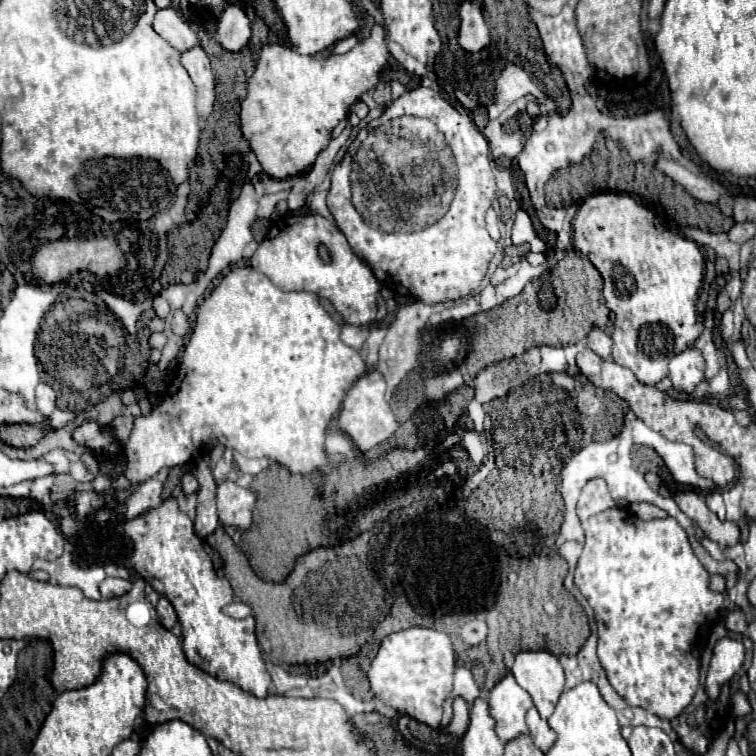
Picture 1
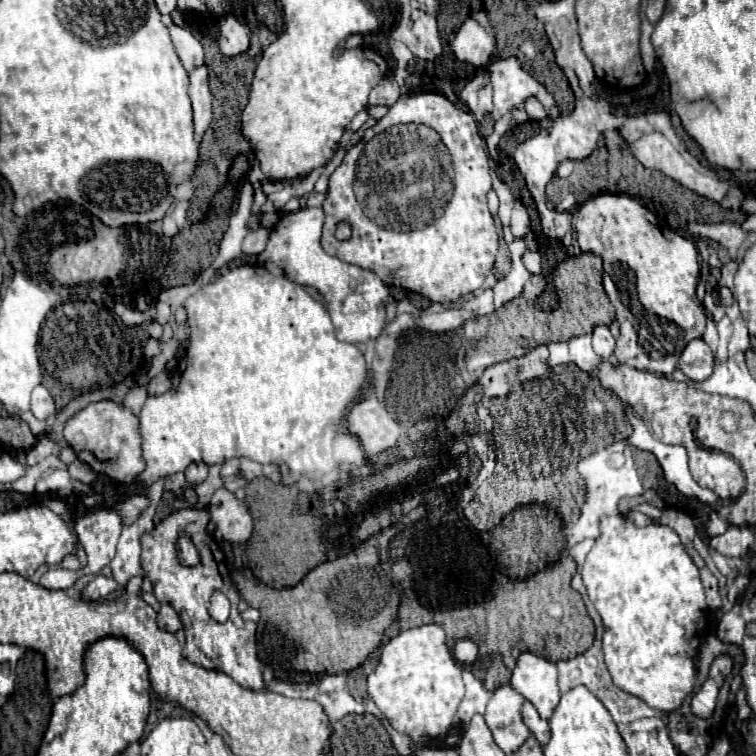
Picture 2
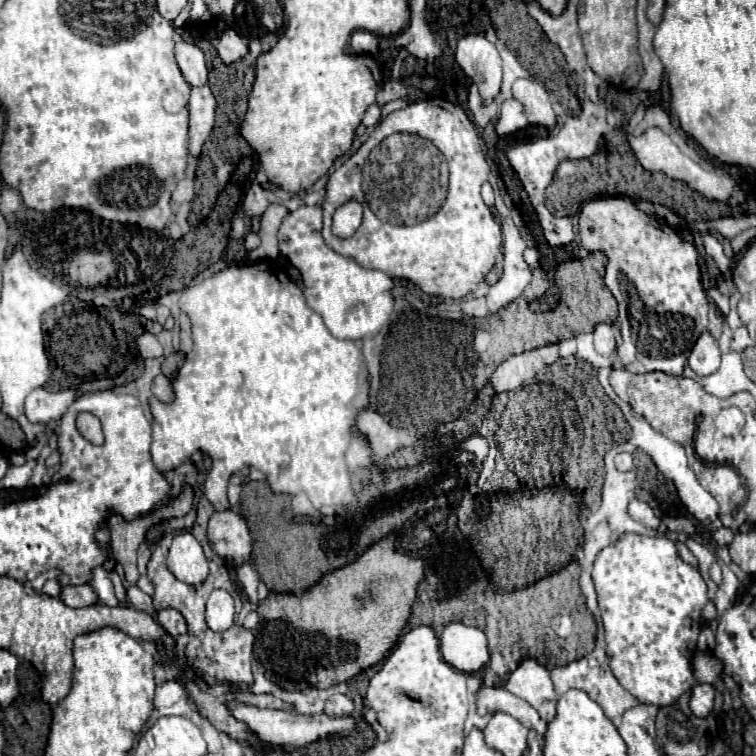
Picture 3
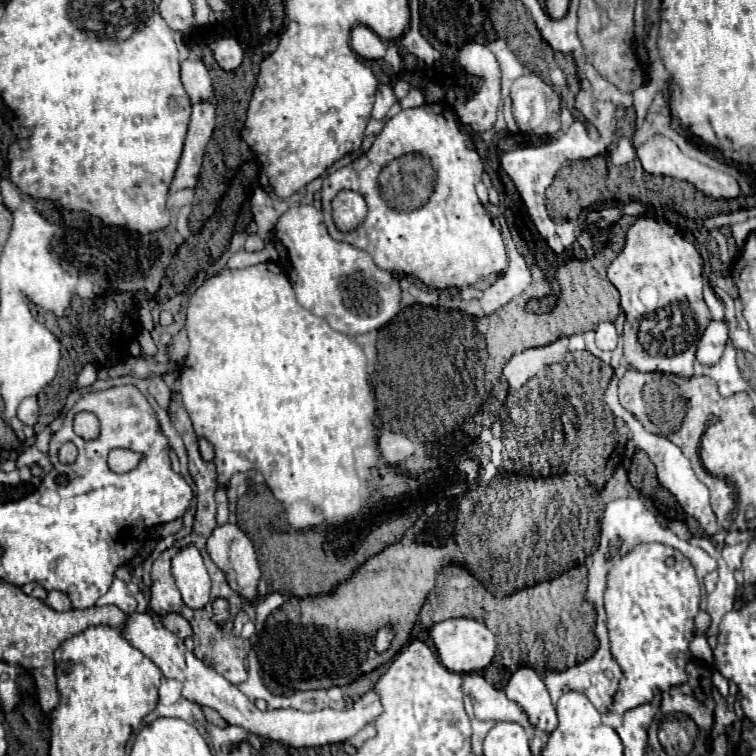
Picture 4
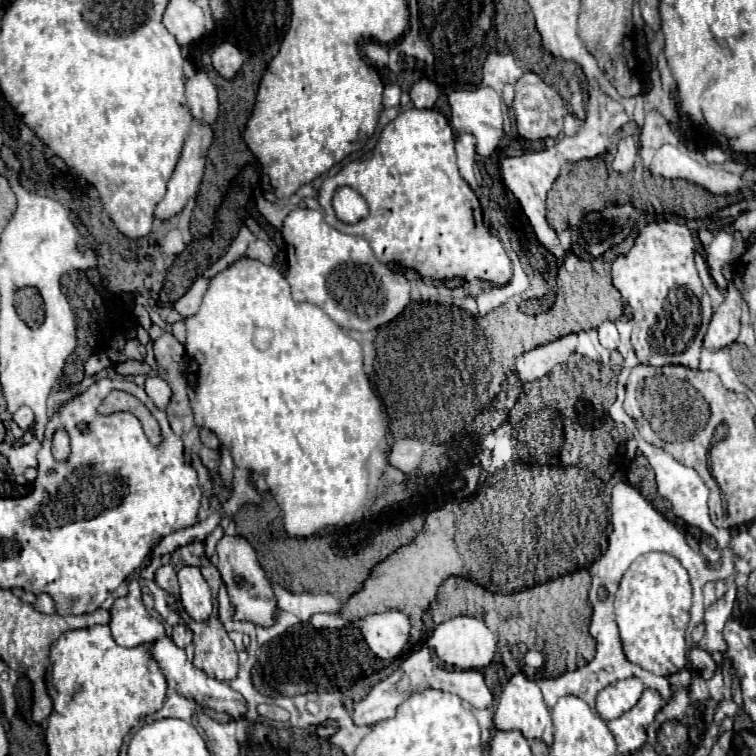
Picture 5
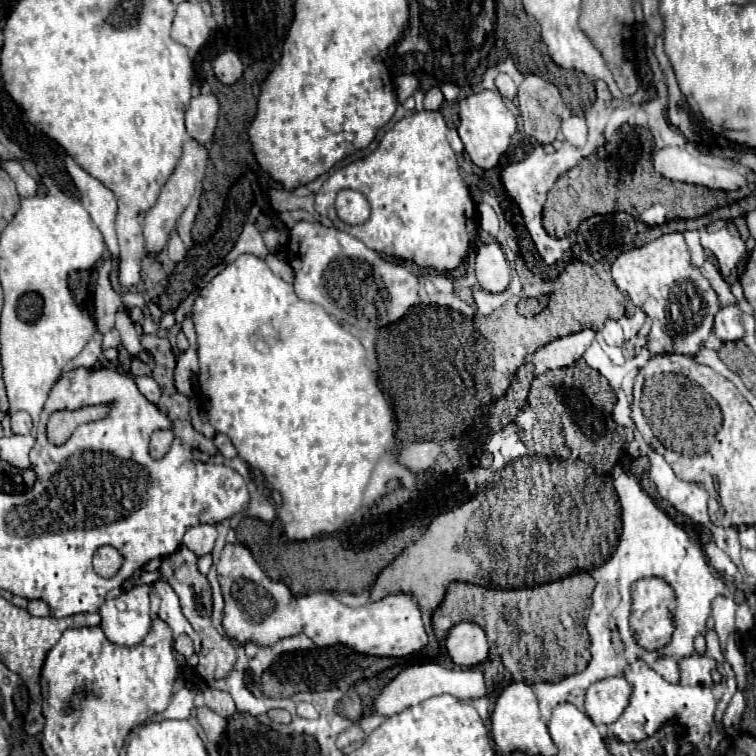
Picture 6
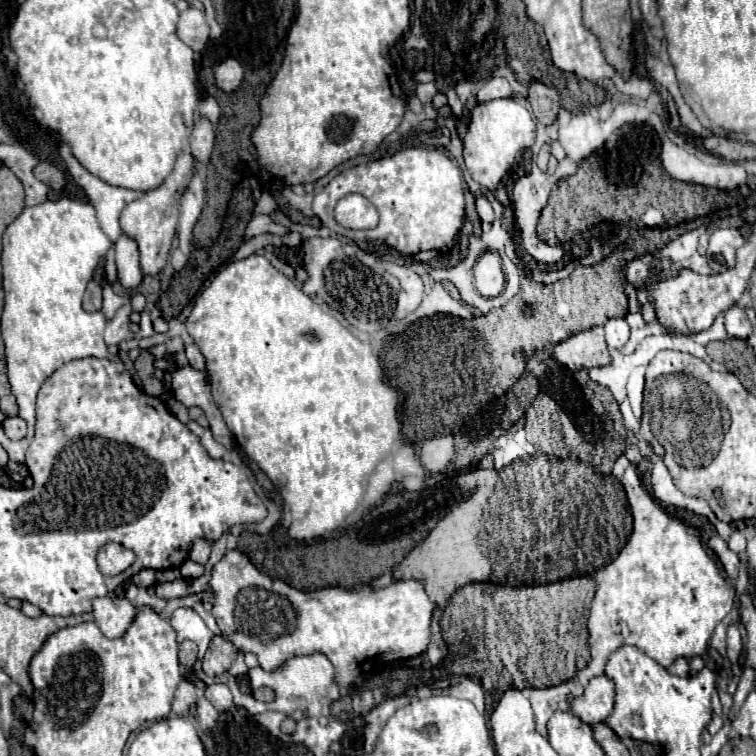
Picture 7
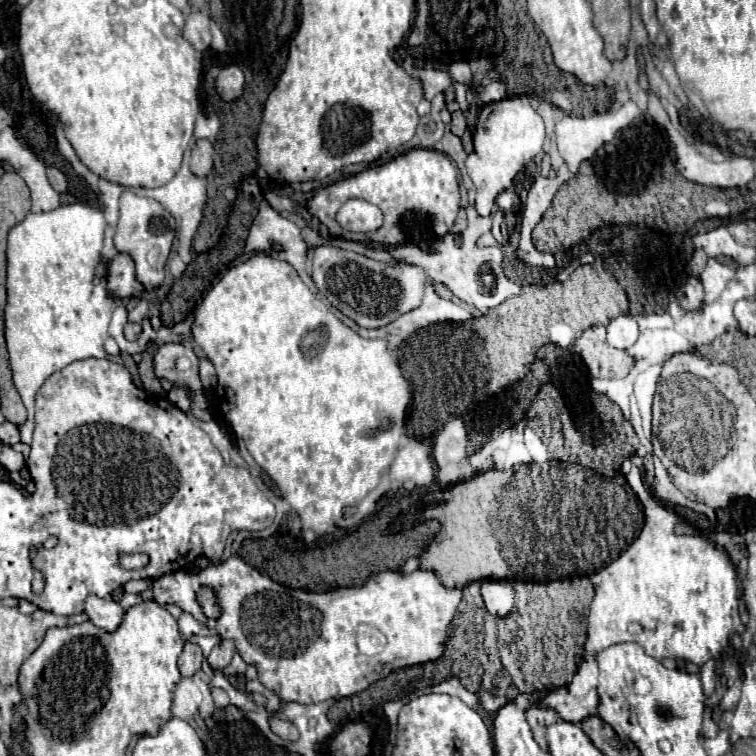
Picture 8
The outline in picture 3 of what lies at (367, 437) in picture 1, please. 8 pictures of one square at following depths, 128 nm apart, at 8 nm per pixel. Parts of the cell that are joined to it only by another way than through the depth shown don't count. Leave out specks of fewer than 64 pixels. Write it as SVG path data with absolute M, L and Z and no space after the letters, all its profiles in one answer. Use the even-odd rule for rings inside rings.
M364 410L356 418L356 426L362 434L368 436L368 442L372 446L374 456L386 458L396 454L396 450L402 446L400 444L400 434L394 426L390 426L378 412Z

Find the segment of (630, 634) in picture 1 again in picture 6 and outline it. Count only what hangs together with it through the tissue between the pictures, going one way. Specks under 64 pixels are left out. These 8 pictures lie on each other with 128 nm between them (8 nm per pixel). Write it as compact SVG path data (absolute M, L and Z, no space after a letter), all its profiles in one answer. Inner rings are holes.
M648 578L632 588L632 598L632 630L640 646L648 650L662 648L672 634L672 588L660 578ZM616 676L616 678L598 680L586 690L584 712L596 726L612 724L628 706L628 696L630 696L630 688L624 678Z

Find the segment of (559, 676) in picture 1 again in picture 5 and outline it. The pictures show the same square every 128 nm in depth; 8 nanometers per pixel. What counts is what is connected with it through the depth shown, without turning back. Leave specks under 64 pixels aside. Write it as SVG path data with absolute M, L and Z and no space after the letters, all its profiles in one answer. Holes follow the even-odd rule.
M522 672L512 676L510 682L506 684L506 688L502 690L502 696L498 700L498 708L496 708L496 714L494 714L494 724L496 724L496 730L502 730L502 732L512 732L512 730L518 730L524 734L526 740L544 740L548 746L552 744L552 734L554 734L554 728L552 728L552 718L550 718L550 712L544 704L544 698L542 698L542 692L538 688L538 684L530 678L526 678Z

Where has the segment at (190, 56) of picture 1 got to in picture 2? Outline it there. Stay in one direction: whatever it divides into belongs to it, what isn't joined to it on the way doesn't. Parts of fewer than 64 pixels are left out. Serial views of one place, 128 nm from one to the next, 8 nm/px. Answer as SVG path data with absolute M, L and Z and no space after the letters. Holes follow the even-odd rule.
M206 66L190 72L190 100L194 108L194 132L196 136L204 136L206 128L212 122L212 94L208 90L208 70Z

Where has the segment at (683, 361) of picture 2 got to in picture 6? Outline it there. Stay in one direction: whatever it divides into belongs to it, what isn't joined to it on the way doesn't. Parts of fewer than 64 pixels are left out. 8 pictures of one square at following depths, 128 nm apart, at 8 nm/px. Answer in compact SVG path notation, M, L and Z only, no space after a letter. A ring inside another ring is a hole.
M724 306L714 318L714 334L722 340L740 340L744 336L742 312L738 306Z

